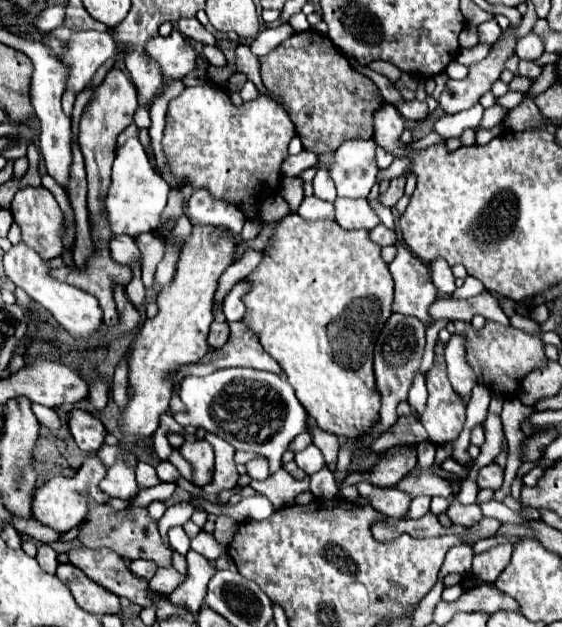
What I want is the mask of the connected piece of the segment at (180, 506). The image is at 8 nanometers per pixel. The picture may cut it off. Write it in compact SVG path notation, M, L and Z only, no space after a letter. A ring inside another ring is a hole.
M180 502L172 507L169 507L164 515L158 520L158 529L164 543L169 547L167 532L173 526L179 525L180 522L187 522L195 508L189 502Z

